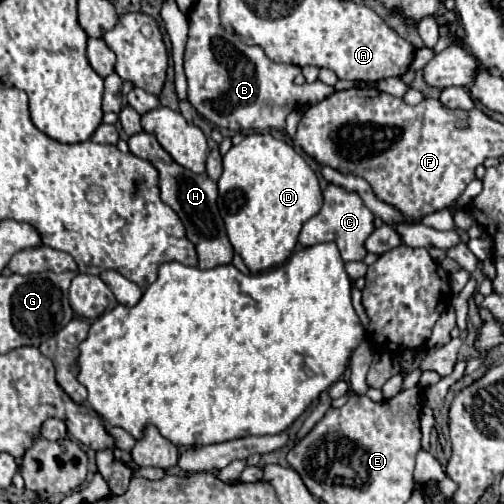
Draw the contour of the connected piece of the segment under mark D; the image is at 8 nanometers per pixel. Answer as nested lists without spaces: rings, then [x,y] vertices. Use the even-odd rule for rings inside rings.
[[[250,133],[242,139],[242,143],[232,145],[224,155],[224,171],[218,179],[218,209],[226,223],[228,239],[234,251],[244,259],[246,267],[252,273],[276,267],[288,259],[292,249],[296,247],[298,233],[302,225],[314,217],[322,207],[322,189],[318,185],[316,173],[304,161],[300,153],[294,151],[292,145],[272,137],[270,133]]]

